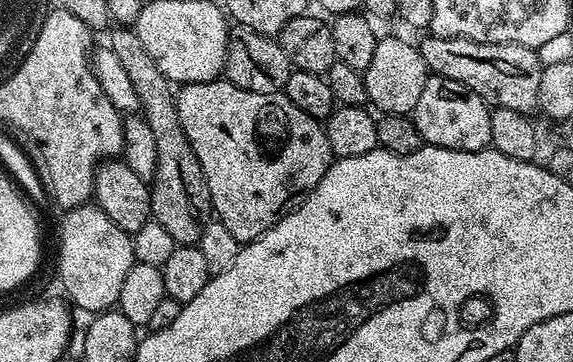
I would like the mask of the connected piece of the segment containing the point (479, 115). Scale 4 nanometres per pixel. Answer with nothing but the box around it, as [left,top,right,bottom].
[411,75,490,152]

